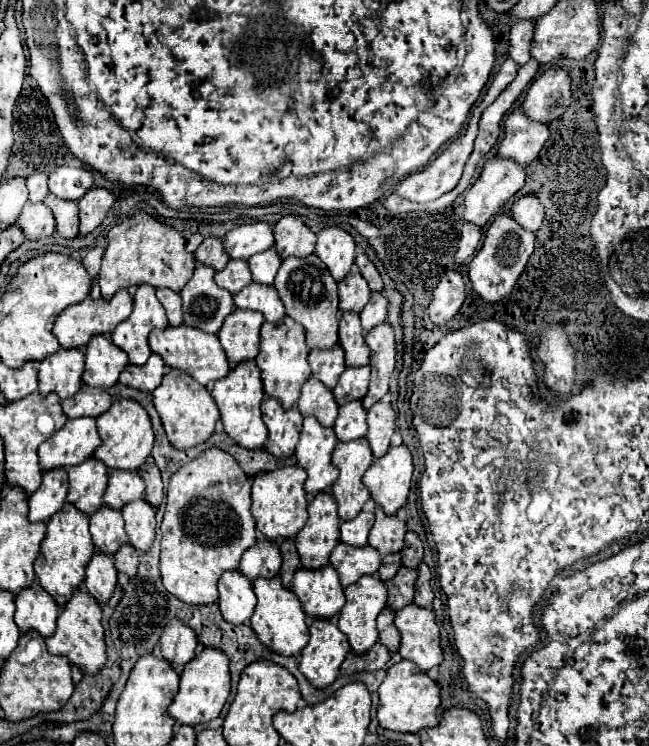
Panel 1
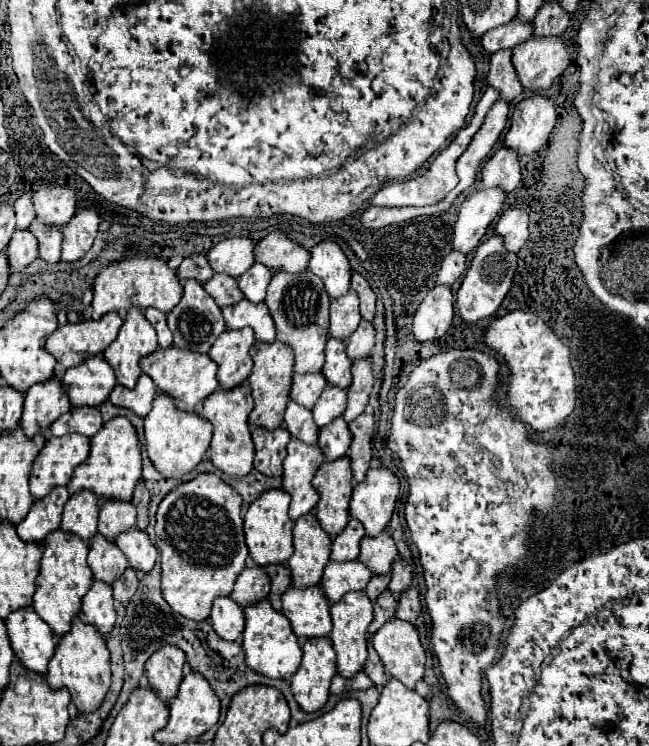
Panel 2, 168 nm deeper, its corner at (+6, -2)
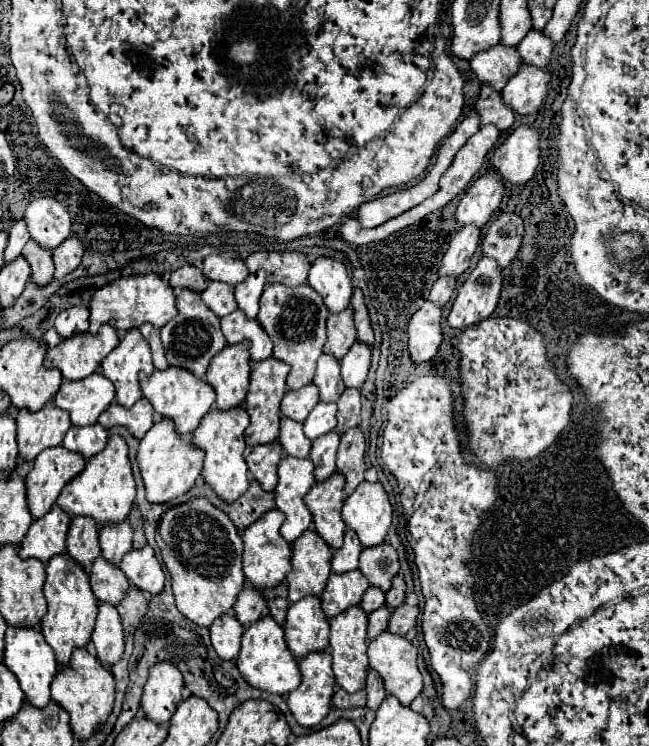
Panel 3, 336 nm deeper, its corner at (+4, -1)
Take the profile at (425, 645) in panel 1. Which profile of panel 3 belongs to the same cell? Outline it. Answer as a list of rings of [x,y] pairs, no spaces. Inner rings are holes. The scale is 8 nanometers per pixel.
[[[388,631],[380,633],[380,637],[376,637],[376,641],[368,643],[368,657],[370,657],[370,667],[376,669],[380,673],[380,677],[384,679],[386,693],[396,695],[400,699],[400,703],[410,705],[416,699],[416,695],[422,691],[422,675],[416,665],[418,649],[406,637],[400,637],[396,633],[388,633]]]

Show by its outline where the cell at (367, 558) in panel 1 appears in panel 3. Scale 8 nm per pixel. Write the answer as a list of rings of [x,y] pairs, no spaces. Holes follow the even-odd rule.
[[[358,569],[348,573],[332,573],[322,593],[324,613],[334,617],[352,605],[358,605],[368,587],[368,579]]]

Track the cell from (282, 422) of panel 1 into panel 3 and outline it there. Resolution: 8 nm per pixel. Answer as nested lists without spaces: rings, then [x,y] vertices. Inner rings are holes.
[[[274,441],[274,443],[268,443],[268,445],[254,447],[246,457],[248,469],[252,471],[254,479],[266,491],[272,491],[276,487],[276,465],[280,463],[282,455],[284,455],[284,451],[280,449],[278,441]]]

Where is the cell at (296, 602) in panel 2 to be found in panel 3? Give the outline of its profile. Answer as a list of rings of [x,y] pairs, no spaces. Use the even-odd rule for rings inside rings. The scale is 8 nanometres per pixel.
[[[304,597],[288,607],[284,631],[286,645],[296,659],[328,647],[330,621],[320,607],[320,597]]]

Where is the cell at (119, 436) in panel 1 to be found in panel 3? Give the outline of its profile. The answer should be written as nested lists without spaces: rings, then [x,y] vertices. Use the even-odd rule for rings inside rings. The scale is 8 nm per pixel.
[[[110,435],[108,445],[92,457],[92,461],[86,461],[84,471],[76,481],[70,481],[60,497],[58,505],[68,513],[68,515],[88,515],[94,517],[98,527],[104,523],[118,523],[124,521],[126,515],[132,509],[132,501],[136,497],[136,481],[132,473],[132,465],[128,459],[128,445],[124,437],[120,435]]]

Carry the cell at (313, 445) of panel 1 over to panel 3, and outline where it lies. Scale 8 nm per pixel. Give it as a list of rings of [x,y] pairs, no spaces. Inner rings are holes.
[[[284,457],[278,465],[278,485],[276,493],[276,507],[284,511],[286,521],[282,523],[282,537],[292,543],[296,537],[302,535],[304,529],[312,523],[312,513],[304,503],[304,495],[316,483],[312,461],[300,457]]]

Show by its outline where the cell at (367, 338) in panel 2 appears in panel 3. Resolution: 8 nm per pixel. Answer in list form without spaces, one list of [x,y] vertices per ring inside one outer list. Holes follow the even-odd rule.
[[[358,341],[348,349],[348,353],[342,357],[342,381],[346,387],[362,387],[368,369],[370,369],[370,345],[360,345]]]

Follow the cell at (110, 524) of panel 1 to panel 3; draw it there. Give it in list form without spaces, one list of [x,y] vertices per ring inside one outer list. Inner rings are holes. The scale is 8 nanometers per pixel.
[[[102,555],[96,557],[96,563],[92,563],[90,585],[98,601],[106,601],[112,605],[118,605],[130,589],[128,577],[124,577],[122,569],[118,565],[108,565]]]

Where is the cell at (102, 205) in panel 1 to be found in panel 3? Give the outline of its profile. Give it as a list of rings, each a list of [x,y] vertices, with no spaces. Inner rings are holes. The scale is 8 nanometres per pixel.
[[[72,235],[68,237],[68,241],[60,243],[54,249],[54,265],[56,265],[54,279],[62,279],[66,273],[74,271],[80,265],[82,255],[84,255],[84,243],[80,237]]]

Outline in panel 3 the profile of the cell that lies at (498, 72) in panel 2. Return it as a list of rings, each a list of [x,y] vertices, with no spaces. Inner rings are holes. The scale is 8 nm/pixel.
[[[484,85],[480,91],[476,111],[480,113],[480,125],[492,123],[500,131],[508,131],[514,123],[512,107],[506,107],[502,101],[502,93],[492,93],[492,89],[488,89],[488,85]]]

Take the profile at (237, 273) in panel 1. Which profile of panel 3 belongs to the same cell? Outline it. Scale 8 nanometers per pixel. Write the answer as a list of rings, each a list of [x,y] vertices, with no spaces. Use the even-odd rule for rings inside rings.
[[[210,281],[208,289],[200,293],[200,297],[218,317],[226,317],[238,307],[234,301],[234,289],[222,281]]]

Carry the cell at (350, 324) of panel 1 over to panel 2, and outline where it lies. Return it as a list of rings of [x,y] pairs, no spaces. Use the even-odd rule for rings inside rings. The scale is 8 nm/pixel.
[[[334,338],[328,340],[326,344],[326,362],[324,362],[324,368],[322,368],[322,374],[326,378],[326,382],[330,386],[336,386],[336,388],[348,388],[350,386],[350,362],[346,362],[346,352],[344,352],[346,344],[344,342],[334,342]]]

